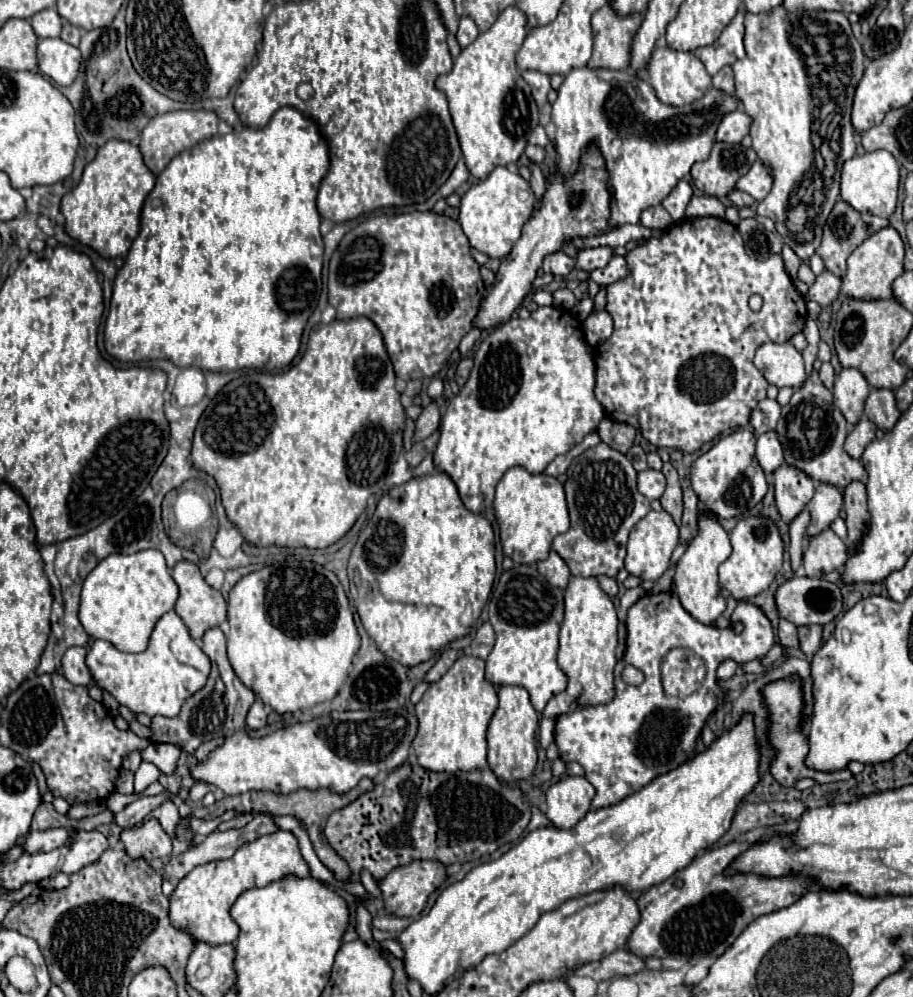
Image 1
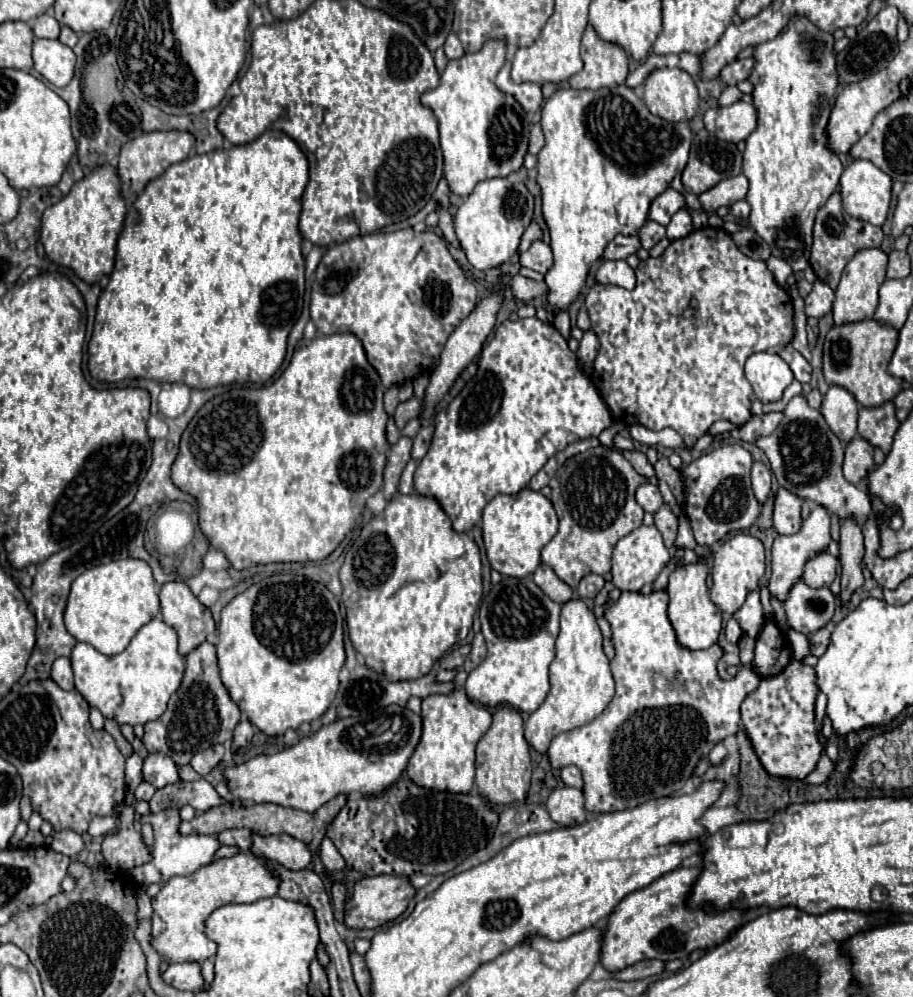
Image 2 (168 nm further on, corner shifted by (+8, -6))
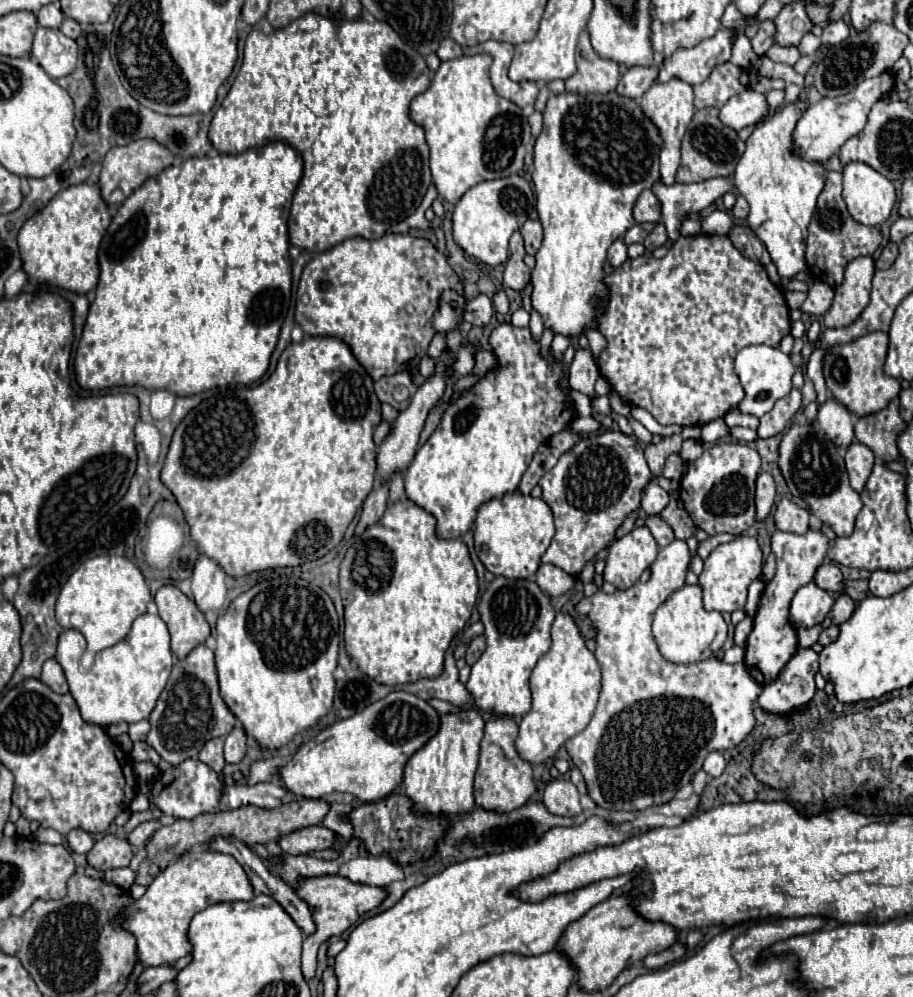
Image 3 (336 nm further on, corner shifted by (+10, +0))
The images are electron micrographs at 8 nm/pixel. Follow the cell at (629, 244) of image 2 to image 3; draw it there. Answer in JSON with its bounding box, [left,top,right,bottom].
[623,224,657,244]

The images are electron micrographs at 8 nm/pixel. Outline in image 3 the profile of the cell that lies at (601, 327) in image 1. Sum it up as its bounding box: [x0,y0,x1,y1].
[569,350,599,398]

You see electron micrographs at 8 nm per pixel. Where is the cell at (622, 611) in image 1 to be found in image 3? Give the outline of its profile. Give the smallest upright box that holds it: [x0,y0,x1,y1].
[603,526,659,590]

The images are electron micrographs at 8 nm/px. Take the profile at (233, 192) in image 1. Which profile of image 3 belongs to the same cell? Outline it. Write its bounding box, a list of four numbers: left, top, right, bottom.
[75,142,303,396]

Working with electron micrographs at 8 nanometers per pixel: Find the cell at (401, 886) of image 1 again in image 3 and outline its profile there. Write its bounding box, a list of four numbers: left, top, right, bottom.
[295,876,385,978]

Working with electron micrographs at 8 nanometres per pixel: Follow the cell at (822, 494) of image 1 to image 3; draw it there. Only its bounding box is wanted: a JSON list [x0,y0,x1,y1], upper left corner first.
[745,530,829,686]

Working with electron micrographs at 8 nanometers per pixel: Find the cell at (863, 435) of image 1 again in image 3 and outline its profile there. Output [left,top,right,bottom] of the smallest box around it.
[845,442,875,492]

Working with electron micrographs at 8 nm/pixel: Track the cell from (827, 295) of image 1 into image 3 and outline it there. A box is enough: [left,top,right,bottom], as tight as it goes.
[801,280,833,316]

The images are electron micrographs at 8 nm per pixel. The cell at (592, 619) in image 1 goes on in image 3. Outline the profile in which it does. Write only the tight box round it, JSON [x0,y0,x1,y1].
[515,614,601,764]

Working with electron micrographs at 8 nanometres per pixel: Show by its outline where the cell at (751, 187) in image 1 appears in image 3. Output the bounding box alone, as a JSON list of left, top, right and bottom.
[651,178,733,242]

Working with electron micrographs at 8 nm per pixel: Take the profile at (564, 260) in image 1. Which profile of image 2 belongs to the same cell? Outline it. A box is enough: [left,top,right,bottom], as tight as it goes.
[521,242,553,274]

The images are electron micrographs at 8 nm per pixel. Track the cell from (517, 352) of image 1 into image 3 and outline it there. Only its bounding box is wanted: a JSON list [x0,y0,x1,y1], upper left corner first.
[403,318,575,540]

